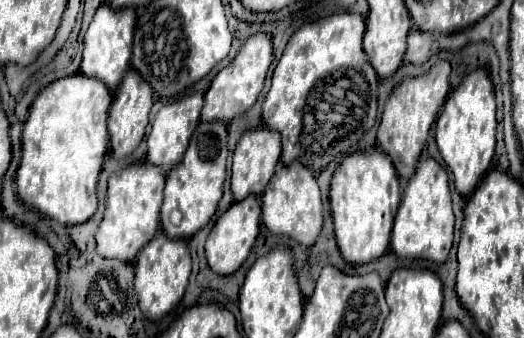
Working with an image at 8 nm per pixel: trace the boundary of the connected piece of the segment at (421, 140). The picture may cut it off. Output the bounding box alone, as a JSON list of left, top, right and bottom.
[377,60,451,180]

